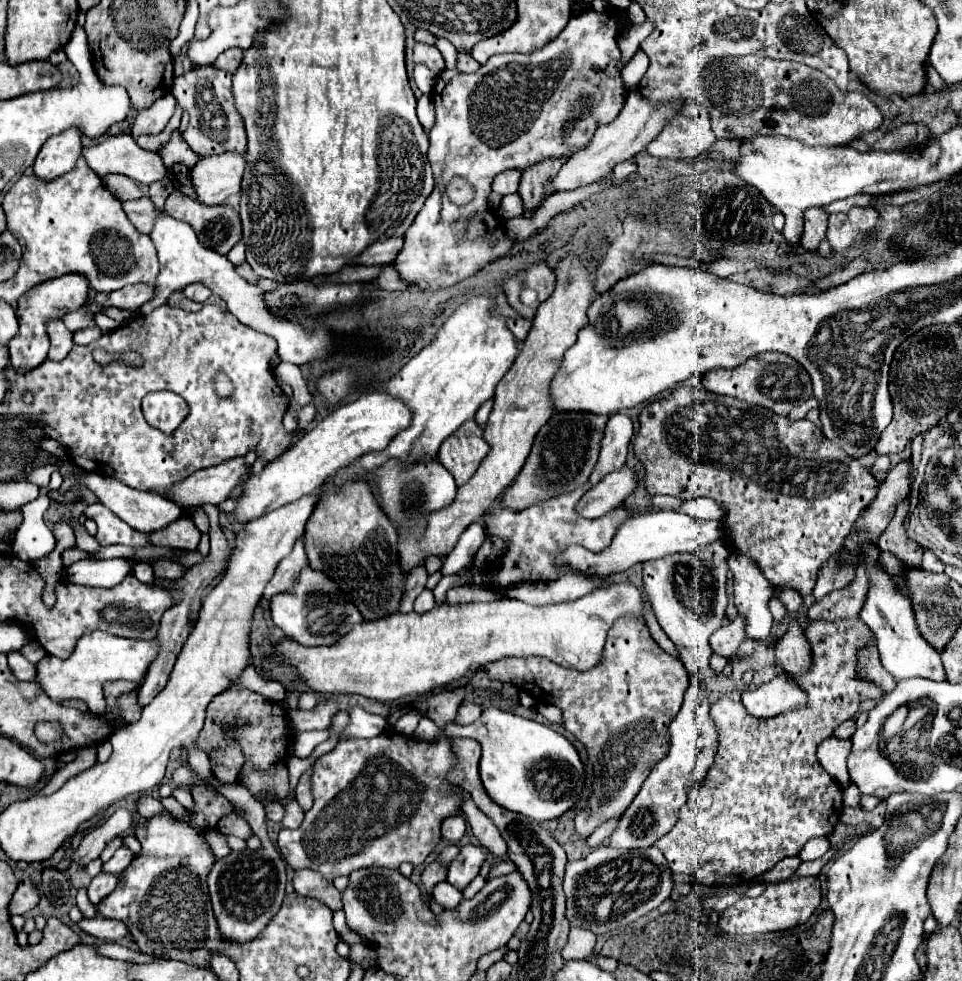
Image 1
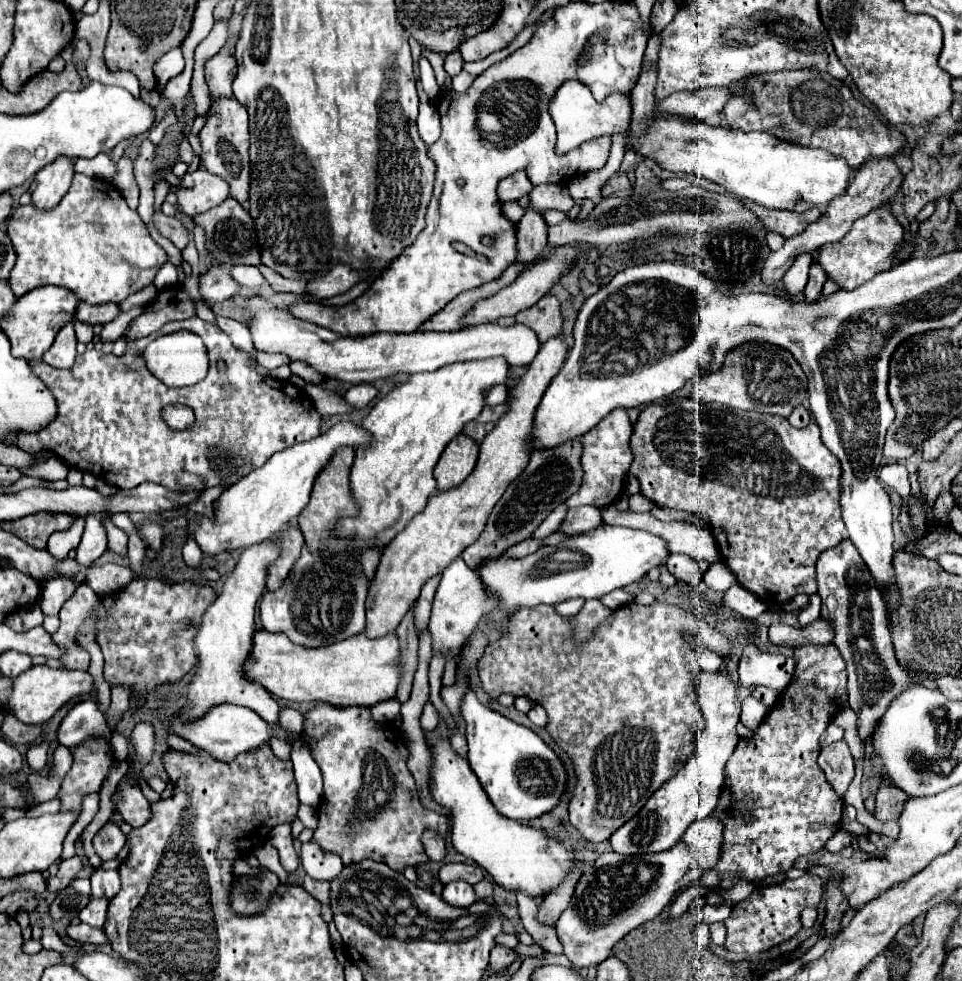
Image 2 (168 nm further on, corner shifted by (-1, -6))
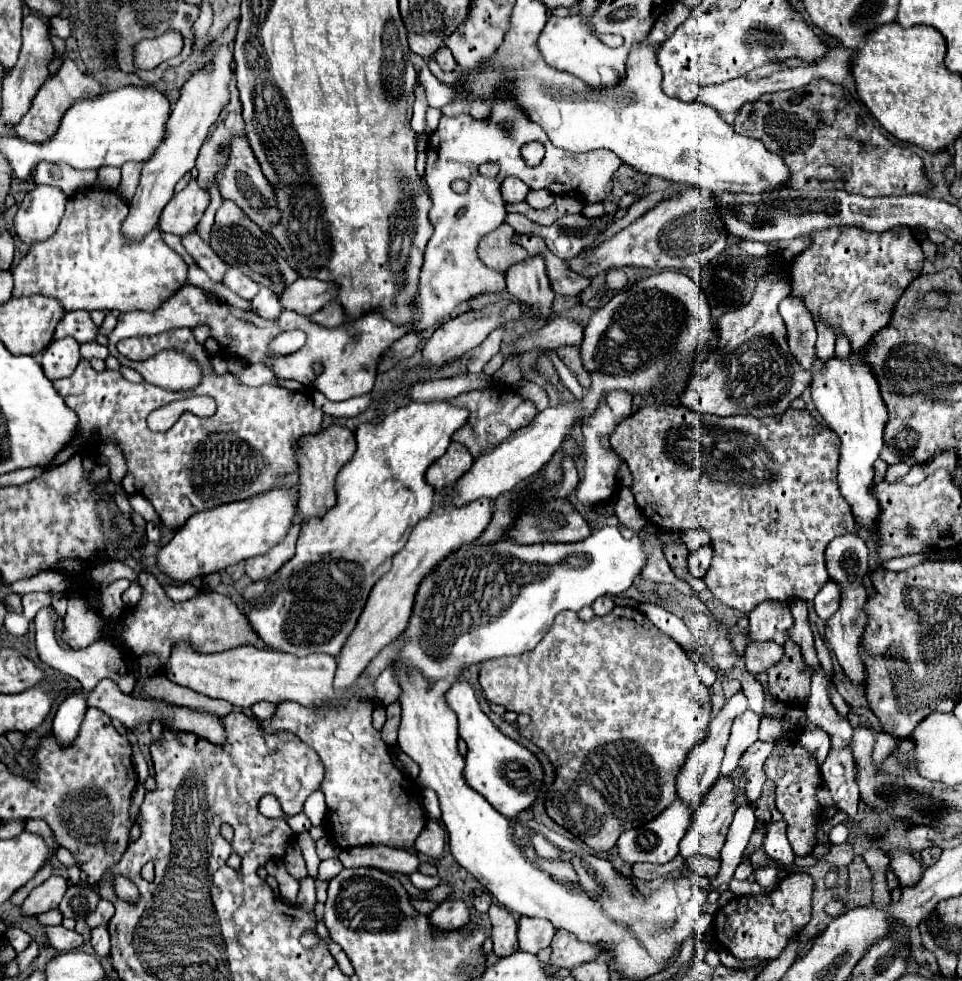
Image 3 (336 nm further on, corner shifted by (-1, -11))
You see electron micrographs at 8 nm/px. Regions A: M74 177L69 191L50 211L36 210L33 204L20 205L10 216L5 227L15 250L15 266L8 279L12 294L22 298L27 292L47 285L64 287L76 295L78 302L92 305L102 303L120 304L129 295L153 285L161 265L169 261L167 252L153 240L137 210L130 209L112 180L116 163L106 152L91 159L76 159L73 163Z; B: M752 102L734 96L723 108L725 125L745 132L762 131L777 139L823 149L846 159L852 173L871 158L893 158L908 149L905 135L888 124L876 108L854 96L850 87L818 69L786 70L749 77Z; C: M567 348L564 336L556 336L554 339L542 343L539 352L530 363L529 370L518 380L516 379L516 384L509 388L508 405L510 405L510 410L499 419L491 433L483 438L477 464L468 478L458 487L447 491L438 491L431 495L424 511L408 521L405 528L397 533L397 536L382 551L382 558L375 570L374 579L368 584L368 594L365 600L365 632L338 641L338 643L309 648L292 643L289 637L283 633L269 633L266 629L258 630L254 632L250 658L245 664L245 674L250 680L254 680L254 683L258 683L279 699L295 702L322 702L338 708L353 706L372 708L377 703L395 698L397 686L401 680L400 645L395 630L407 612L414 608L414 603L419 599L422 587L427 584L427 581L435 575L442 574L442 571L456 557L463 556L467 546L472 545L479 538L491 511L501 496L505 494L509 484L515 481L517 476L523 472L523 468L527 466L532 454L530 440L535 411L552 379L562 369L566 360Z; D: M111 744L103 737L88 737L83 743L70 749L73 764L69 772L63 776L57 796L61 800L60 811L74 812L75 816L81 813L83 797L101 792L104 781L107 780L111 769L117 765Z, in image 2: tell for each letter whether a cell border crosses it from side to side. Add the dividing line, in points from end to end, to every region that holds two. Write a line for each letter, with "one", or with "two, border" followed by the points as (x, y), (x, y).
A: two, border (74, 174), (79, 172), (111, 182)
B: one
C: two, border (363, 634), (370, 638), (387, 633), (394, 634)
D: one

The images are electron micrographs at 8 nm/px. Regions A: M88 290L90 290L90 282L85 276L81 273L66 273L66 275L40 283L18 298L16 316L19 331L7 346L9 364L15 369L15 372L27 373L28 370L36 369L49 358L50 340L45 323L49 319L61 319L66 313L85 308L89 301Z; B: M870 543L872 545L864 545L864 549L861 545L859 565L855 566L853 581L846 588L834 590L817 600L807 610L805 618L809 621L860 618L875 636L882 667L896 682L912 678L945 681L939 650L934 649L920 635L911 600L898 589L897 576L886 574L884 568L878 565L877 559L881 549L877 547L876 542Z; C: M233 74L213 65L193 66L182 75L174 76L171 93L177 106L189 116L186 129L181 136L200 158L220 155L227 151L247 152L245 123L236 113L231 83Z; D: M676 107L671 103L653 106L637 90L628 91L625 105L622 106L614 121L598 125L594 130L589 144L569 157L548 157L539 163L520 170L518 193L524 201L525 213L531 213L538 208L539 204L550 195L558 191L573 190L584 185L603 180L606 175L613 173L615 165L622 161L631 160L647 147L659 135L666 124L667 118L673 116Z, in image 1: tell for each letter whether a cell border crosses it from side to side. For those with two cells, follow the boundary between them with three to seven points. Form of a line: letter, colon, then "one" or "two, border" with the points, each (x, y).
A: one
B: two, border (859, 564), (866, 569), (870, 582), (867, 585), (866, 598), (858, 613), (859, 617)
C: one
D: two, border (567, 157), (560, 168), (542, 186), (543, 199)

